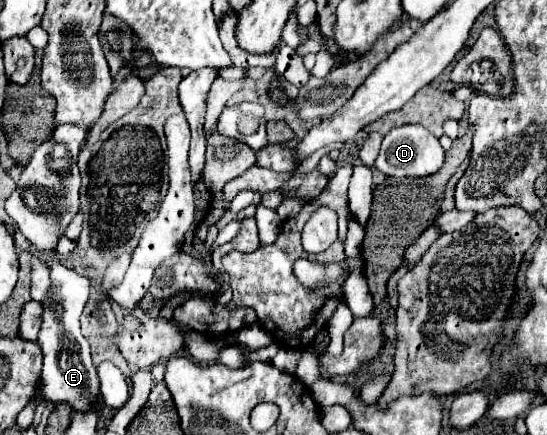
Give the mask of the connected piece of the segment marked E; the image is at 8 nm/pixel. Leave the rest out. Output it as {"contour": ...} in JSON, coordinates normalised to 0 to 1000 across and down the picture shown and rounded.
{"contour":[[[93,602],[90,630],[97,644],[93,680],[101,690],[101,703],[82,708],[79,749],[68,782],[68,791],[79,805],[79,860],[75,860],[79,901],[86,920],[101,929],[122,924],[133,938],[133,947],[148,947],[170,933],[170,924],[185,924],[181,874],[177,874],[177,851],[166,832],[163,786],[152,777],[144,754],[144,726],[155,708],[155,694],[163,690],[166,644],[152,630],[141,630],[112,611],[108,602]]]}

